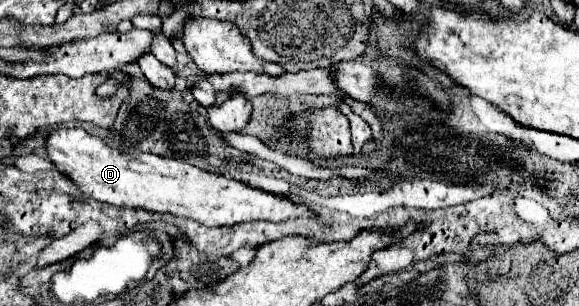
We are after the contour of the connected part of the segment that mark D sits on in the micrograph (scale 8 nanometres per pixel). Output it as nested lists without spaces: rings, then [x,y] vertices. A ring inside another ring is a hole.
[[[80,127],[52,129],[46,137],[44,149],[56,169],[68,175],[68,179],[82,191],[82,195],[116,207],[172,213],[194,219],[208,227],[236,225],[244,221],[276,223],[290,217],[314,217],[314,213],[302,205],[294,205],[288,199],[280,199],[242,181],[202,171],[186,161],[168,159],[152,153],[126,155],[120,149],[106,145],[102,139],[88,135]]]

